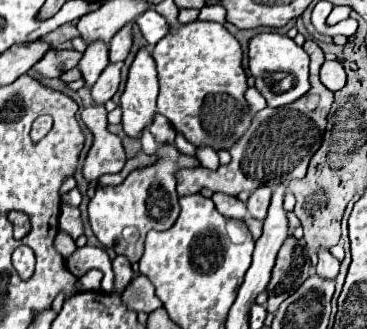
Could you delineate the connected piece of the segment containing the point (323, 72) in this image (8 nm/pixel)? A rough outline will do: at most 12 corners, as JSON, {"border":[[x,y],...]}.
{"border":[[326,60],[320,80],[336,92],[346,84],[346,72],[338,60]]}

